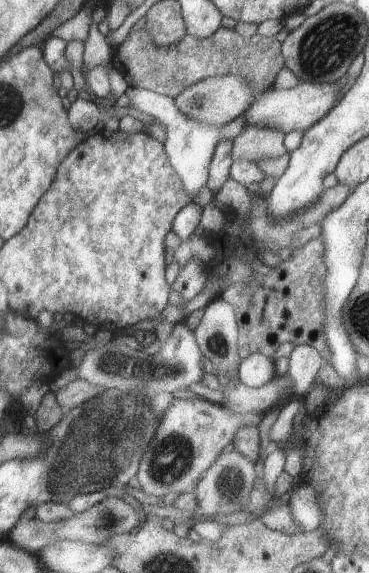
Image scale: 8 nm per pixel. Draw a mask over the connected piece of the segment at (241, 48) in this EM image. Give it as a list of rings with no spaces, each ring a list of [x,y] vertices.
[[[220,26],[216,33],[207,38],[197,38],[186,33],[178,43],[158,46],[148,29],[131,29],[126,39],[115,47],[111,63],[122,75],[129,87],[150,90],[171,98],[180,95],[190,85],[203,79],[237,75],[249,77],[254,89],[267,90],[274,83],[276,73],[284,66],[281,42],[274,37],[262,37],[259,33],[245,38],[235,29]]]

